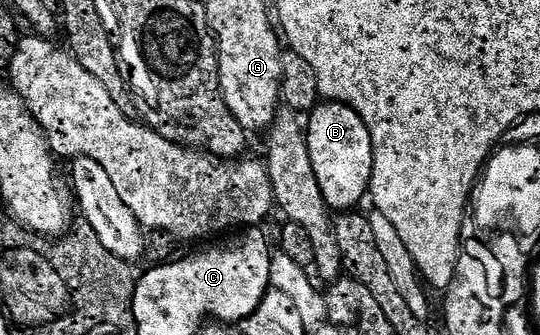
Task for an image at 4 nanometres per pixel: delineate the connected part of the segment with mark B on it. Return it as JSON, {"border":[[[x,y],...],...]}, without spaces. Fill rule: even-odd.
{"border":[[[323,100],[310,113],[310,121],[305,122],[306,142],[308,143],[308,155],[312,155],[312,171],[316,171],[316,183],[320,183],[322,198],[327,206],[334,211],[354,211],[363,200],[367,200],[370,191],[370,180],[374,170],[374,148],[372,147],[372,135],[364,123],[362,116],[352,107],[341,105],[339,101]]]}

